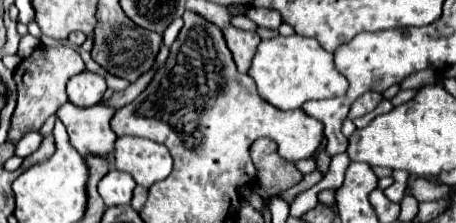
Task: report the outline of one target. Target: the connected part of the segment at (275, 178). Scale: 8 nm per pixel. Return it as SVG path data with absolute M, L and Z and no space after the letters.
M258 139L252 145L250 153L258 169L258 185L254 187L254 191L262 197L272 197L300 183L300 171L292 161L286 161L278 155L274 141Z

